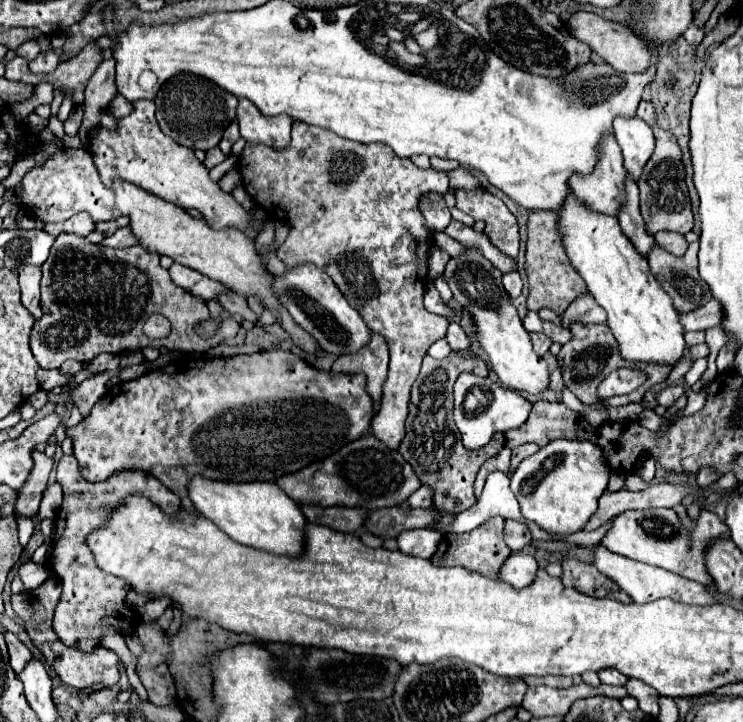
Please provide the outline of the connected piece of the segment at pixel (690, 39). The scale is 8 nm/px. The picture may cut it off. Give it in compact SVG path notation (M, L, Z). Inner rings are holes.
M692 22L692 24L690 24L690 28L684 32L684 38L686 38L686 42L688 42L688 44L698 46L698 44L702 42L702 38L704 38L704 26L696 26L696 24Z

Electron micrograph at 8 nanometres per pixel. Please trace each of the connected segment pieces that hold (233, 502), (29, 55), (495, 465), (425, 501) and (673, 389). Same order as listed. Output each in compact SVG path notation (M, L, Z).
M194 476L192 484L188 484L188 492L194 506L238 544L260 548L264 552L272 552L280 556L298 556L300 552L304 552L306 518L300 512L298 504L292 498L288 498L278 488L278 484L218 482L218 480L204 480L202 476Z
M30 40L20 45L15 52L18 56L22 56L30 62L37 57L40 51L37 40Z
M504 446L496 456L488 458L488 460L482 464L482 468L480 468L480 472L478 472L476 476L476 484L474 484L476 498L480 496L480 492L482 492L484 488L486 476L488 476L490 472L494 472L494 470L502 470L502 472L508 472L508 470L510 470L510 448L508 448L508 446Z
M418 488L408 498L408 506L412 506L412 508L430 508L432 506L432 490L430 488Z
M668 386L666 390L662 390L662 392L656 394L656 404L670 408L682 396L682 392L684 392L682 386Z

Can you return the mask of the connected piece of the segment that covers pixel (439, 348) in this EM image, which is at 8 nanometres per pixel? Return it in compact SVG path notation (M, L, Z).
M444 338L438 340L438 342L434 342L434 344L428 348L428 354L430 354L432 358L446 358L450 352L452 352L452 348L448 346L448 342L446 342Z

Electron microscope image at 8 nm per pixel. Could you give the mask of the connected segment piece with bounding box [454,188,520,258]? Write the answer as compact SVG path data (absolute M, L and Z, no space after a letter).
M454 190L456 208L470 214L474 220L486 222L484 234L490 242L506 256L516 258L518 254L518 222L512 212L504 206L500 198L490 194L488 190Z

